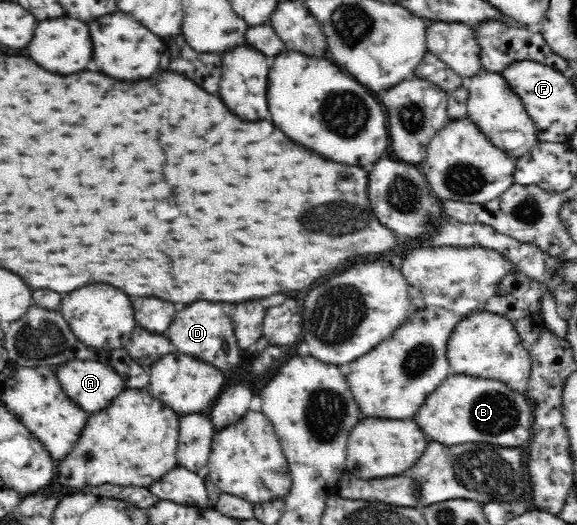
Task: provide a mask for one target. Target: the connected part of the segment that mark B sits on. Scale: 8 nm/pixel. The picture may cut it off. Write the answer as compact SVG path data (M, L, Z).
M452 374L426 399L414 421L432 441L442 445L484 442L502 447L527 445L532 437L533 405L527 395L518 394L510 386L496 379Z

